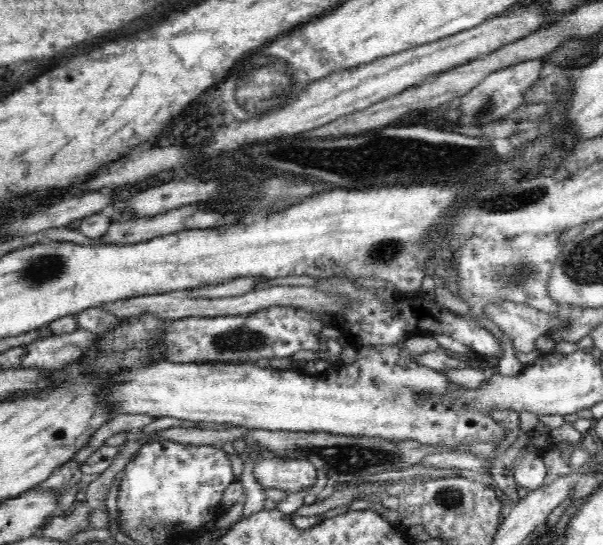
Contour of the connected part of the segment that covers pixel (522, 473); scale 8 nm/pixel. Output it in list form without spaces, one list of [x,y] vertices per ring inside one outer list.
[[[550,443],[546,448],[525,445],[521,449],[513,463],[515,482],[518,487],[532,492],[544,486],[547,469],[543,461],[543,454],[549,448],[554,447],[555,445]]]

